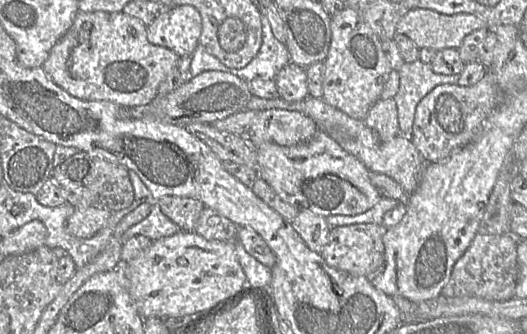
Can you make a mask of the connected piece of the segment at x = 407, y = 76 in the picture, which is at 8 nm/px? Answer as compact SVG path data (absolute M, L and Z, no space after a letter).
M419 58L414 62L404 63L399 70L399 78L399 89L394 96L398 123L401 135L411 139L418 103L438 85L458 85L459 75L437 74L429 64Z

